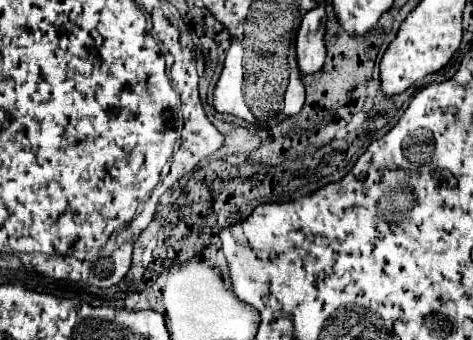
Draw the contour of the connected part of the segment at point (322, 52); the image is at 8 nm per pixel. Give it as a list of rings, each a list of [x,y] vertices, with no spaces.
[[[321,2],[315,10],[309,10],[303,16],[301,28],[297,32],[297,60],[299,70],[303,74],[311,74],[323,68],[327,58],[325,46],[325,26],[327,26],[327,12],[325,2]]]

